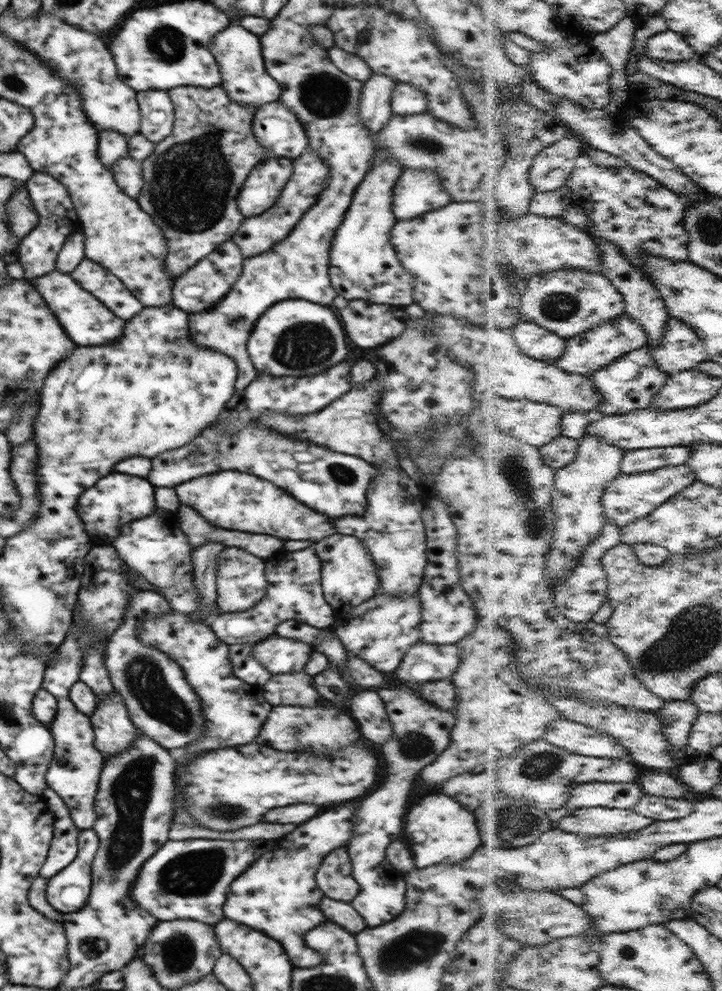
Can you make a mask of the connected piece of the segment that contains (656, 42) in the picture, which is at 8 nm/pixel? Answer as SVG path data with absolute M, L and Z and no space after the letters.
M674 30L658 34L650 39L646 55L666 62L689 61L698 55L692 43Z

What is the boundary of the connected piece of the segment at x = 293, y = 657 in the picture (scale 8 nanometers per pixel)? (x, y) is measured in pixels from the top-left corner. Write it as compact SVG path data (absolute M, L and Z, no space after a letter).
M272 634L264 642L255 643L251 656L262 662L266 670L272 674L286 674L286 672L302 672L312 646L302 641L283 638Z

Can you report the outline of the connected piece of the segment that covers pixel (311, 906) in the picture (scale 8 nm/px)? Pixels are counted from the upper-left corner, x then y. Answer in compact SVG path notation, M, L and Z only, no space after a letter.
M360 802L344 804L304 822L284 836L276 850L263 854L230 884L223 904L224 916L277 940L293 967L312 968L323 961L322 953L310 948L305 941L307 932L326 920L319 907L325 894L318 888L315 876L324 857L336 848L345 847L352 838L352 816L358 804Z

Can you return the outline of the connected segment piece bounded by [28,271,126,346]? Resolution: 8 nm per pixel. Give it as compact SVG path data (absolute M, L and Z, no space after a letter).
M57 271L42 275L40 278L28 280L36 287L38 294L44 298L44 304L52 311L64 332L80 346L100 346L110 344L114 340L122 338L124 332L123 318L114 316L104 304L100 303L90 292L87 292L78 284L71 274L64 274Z

